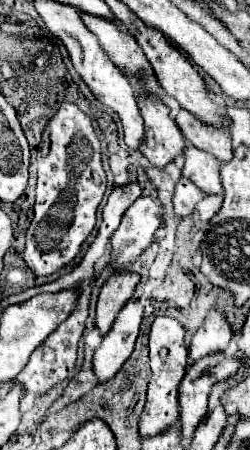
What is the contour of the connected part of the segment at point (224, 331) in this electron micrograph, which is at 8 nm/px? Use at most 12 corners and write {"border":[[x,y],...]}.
{"border":[[209,310],[189,344],[189,362],[227,348],[233,330]]}

